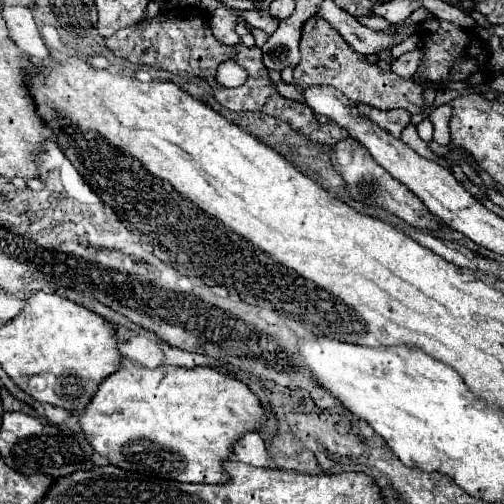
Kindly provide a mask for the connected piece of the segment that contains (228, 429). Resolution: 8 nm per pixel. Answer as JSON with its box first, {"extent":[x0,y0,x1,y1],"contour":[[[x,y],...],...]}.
{"extent":[78,365,264,483],"contour":[[[122,365],[116,373],[108,375],[98,385],[78,421],[92,449],[112,465],[172,481],[226,483],[228,475],[222,471],[222,459],[230,455],[232,445],[238,437],[260,429],[264,411],[256,395],[242,381],[226,377],[224,373],[210,367],[184,369],[162,365],[148,369],[140,365]]]}

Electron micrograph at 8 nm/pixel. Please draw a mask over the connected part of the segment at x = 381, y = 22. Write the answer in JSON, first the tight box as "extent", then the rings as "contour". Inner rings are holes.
{"extent":[360,15,390,31],"contour":[[[378,15],[360,17],[360,23],[364,23],[364,25],[366,25],[366,27],[370,27],[370,29],[376,29],[376,31],[384,31],[384,29],[390,25],[384,17],[378,17]]]}

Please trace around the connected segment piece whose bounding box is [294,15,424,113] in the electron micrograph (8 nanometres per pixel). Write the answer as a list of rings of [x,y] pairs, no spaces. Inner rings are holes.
[[[318,15],[310,17],[302,27],[300,55],[300,63],[294,67],[294,83],[300,87],[332,85],[356,103],[364,103],[382,111],[402,107],[410,113],[418,113],[424,105],[420,85],[416,85],[412,79],[402,79],[392,71],[382,71],[378,65],[370,65],[364,55],[350,51],[338,31],[334,31],[334,27],[330,27],[324,19],[318,19]]]

